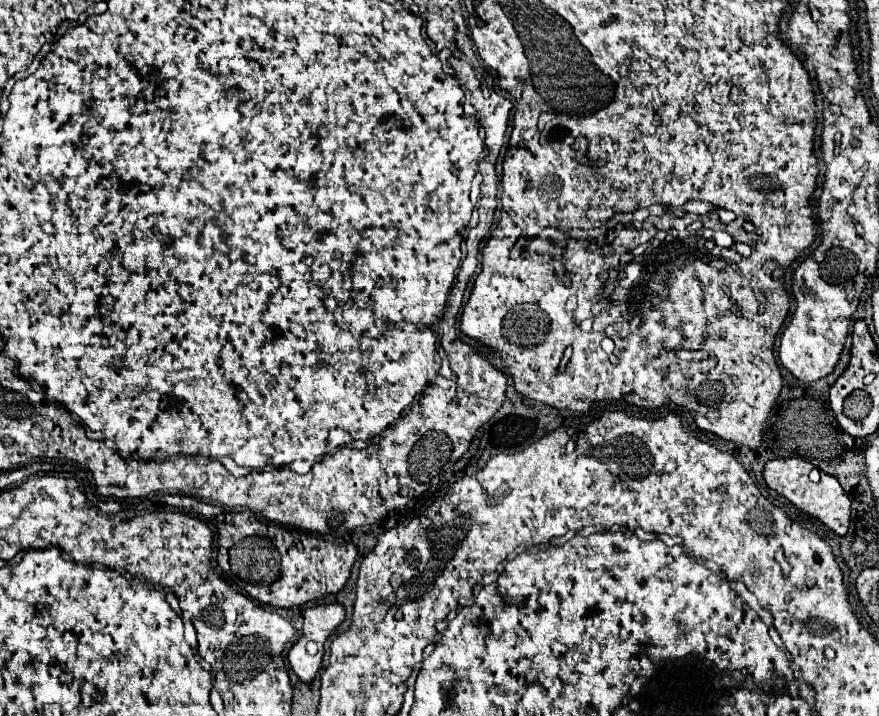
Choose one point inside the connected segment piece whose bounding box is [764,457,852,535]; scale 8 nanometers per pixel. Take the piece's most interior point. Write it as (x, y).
(825, 500)

